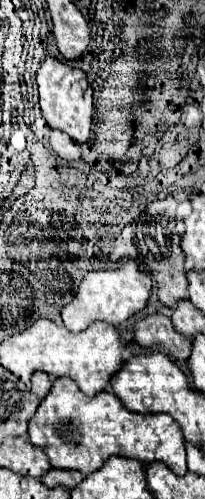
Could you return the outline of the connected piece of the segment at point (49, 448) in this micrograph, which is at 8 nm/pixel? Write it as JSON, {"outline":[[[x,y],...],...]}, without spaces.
{"outline":[[[60,377],[52,383],[50,393],[44,397],[44,401],[40,403],[40,407],[28,423],[28,437],[32,445],[40,447],[48,455],[52,467],[78,469],[84,475],[100,469],[102,461],[110,455],[130,457],[142,463],[162,461],[176,475],[184,475],[188,471],[184,437],[170,415],[142,415],[128,411],[110,391],[102,391],[94,397],[88,397],[68,377]]]}

